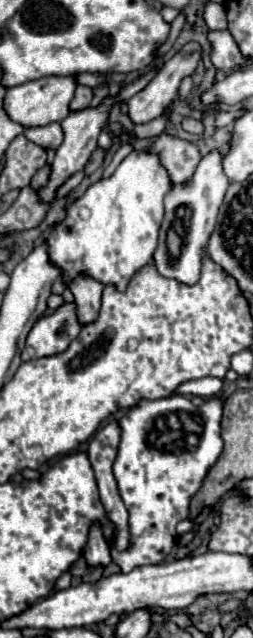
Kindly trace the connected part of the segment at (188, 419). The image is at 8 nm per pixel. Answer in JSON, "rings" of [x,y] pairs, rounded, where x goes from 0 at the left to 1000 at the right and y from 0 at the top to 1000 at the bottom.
{"rings":[[[704,618],[632,627],[561,627],[466,658],[474,696],[443,740],[466,759],[474,781],[506,799],[518,857],[482,865],[447,859],[435,867],[443,879],[486,898],[545,887],[632,884],[672,868],[680,856],[696,853],[696,821],[743,809],[759,777],[798,762],[814,737],[830,737],[830,730],[862,721],[862,712],[877,708],[870,658],[877,630],[862,624],[830,624],[798,636],[767,636],[735,621]]]}

